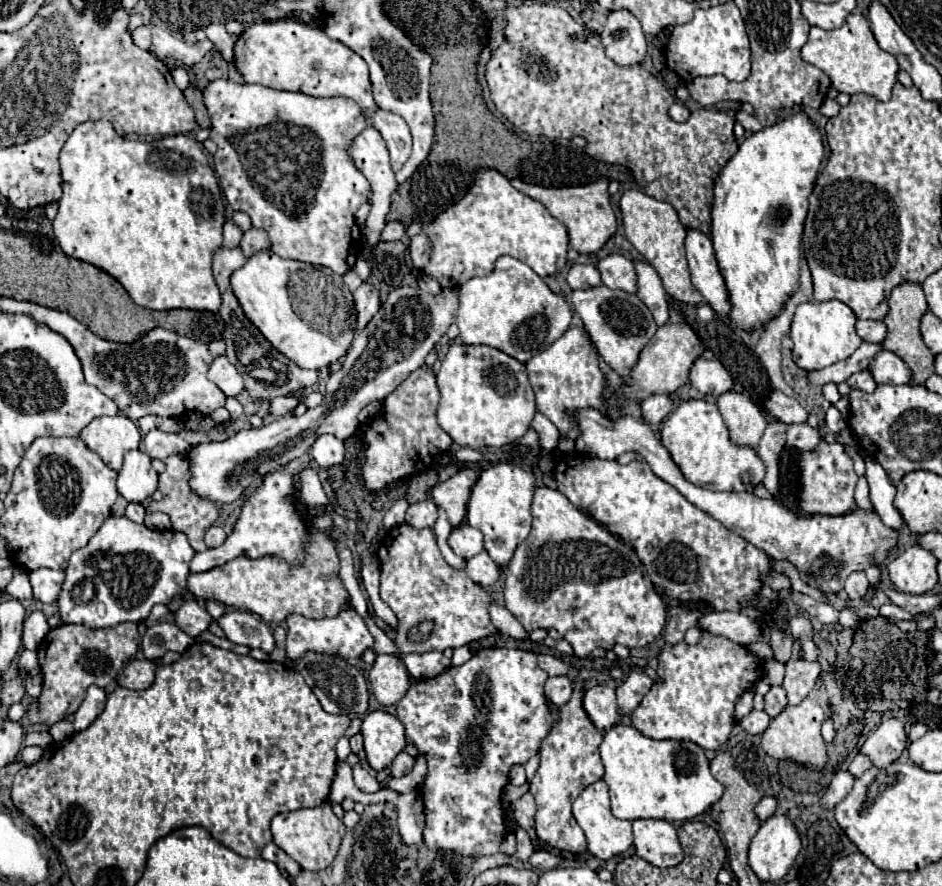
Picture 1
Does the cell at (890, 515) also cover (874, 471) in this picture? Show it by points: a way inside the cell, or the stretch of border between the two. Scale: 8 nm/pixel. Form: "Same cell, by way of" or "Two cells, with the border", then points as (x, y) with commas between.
Same cell, by way of (886, 493)

